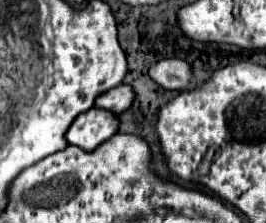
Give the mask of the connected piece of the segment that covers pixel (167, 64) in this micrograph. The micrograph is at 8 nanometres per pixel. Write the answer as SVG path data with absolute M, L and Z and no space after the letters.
M162 59L148 69L148 75L164 89L184 89L190 81L190 65L182 59Z

